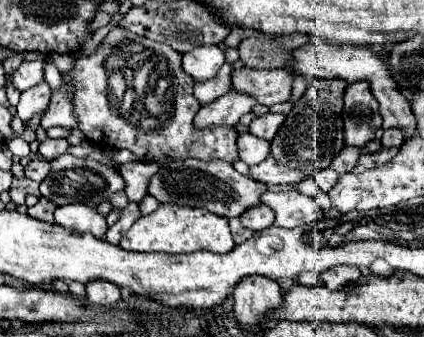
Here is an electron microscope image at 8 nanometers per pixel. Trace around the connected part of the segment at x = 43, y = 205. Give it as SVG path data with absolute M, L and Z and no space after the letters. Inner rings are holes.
M39 198L39 202L33 208L27 208L27 214L31 218L43 220L43 222L53 222L53 212L55 212L55 204L45 198Z

